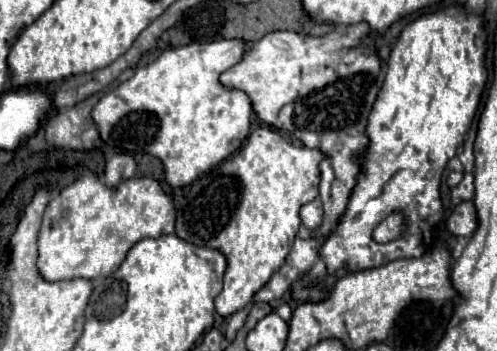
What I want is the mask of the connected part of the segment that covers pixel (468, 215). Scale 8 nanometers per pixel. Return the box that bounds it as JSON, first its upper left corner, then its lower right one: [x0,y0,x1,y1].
[448,202,478,236]

